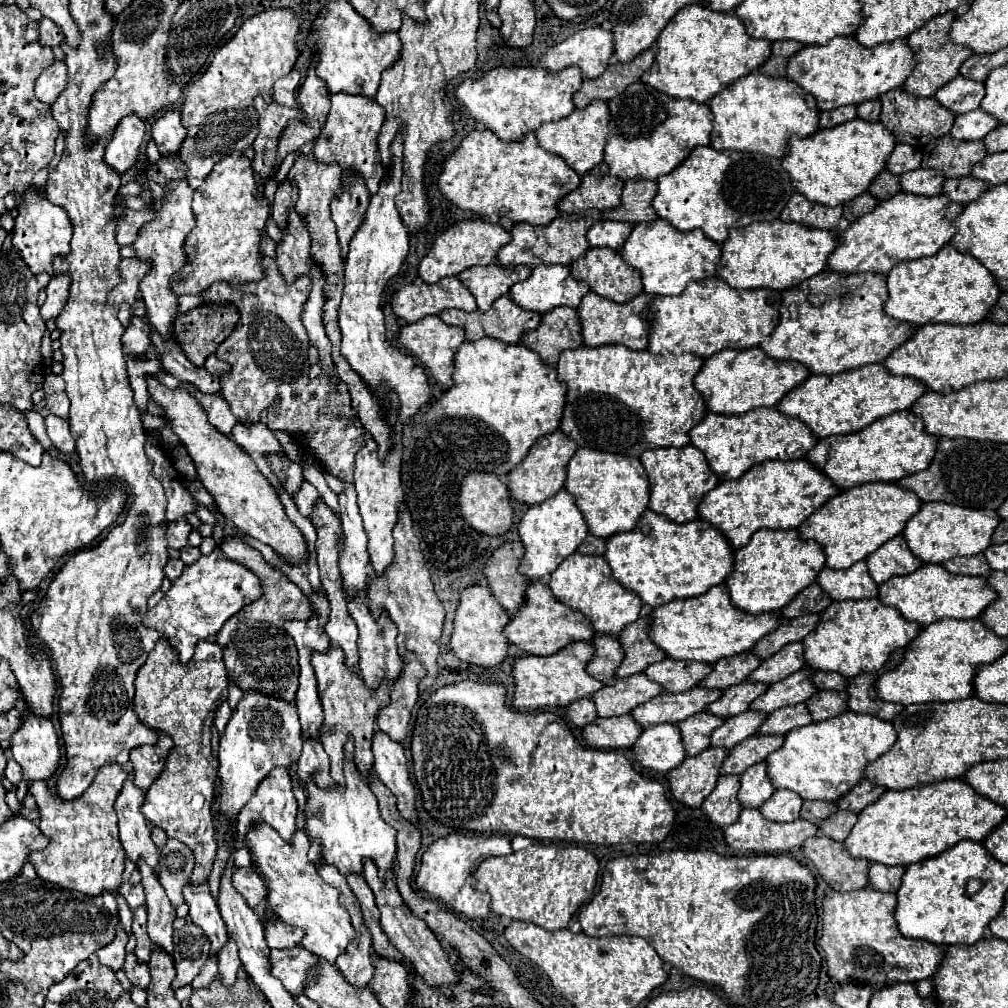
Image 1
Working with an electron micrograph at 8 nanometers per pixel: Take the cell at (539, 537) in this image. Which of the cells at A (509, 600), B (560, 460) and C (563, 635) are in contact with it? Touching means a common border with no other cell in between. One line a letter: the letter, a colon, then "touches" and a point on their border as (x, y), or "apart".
A: touches (519, 561)
B: touches (546, 498)
C: touches (538, 581)

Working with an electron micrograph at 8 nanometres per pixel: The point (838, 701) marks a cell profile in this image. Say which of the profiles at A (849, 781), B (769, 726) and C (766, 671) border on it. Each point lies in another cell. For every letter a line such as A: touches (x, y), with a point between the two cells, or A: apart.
A: touches (831, 717)
B: touches (808, 712)
C: apart

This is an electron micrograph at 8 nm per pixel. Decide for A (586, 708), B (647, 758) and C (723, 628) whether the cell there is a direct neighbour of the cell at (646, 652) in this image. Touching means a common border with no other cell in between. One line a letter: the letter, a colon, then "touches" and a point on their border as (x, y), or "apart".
A: apart
B: apart
C: touches (651, 640)

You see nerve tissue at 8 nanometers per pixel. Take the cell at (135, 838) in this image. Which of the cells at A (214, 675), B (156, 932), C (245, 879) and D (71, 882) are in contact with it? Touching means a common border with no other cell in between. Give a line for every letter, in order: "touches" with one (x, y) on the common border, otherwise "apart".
A: touches (141, 811)
B: touches (146, 863)
C: apart
D: touches (116, 814)

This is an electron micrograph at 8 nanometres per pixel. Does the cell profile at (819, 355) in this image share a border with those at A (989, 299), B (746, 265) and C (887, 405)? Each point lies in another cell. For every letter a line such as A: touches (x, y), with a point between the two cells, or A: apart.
A: touches (888, 314)
B: touches (803, 280)
C: touches (846, 370)

